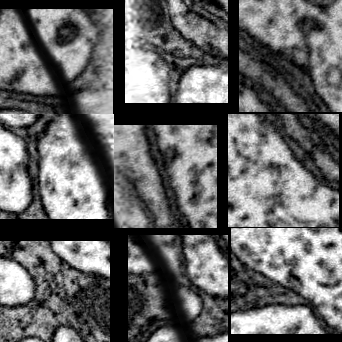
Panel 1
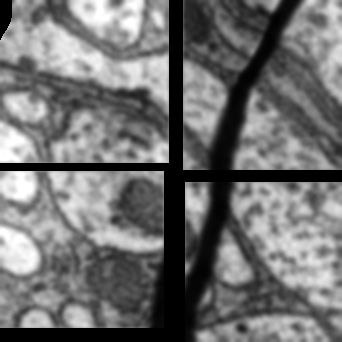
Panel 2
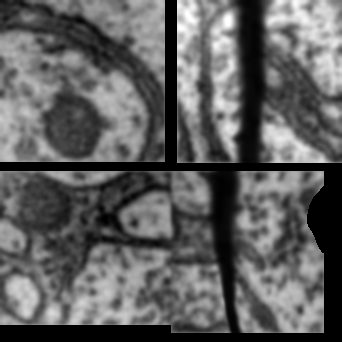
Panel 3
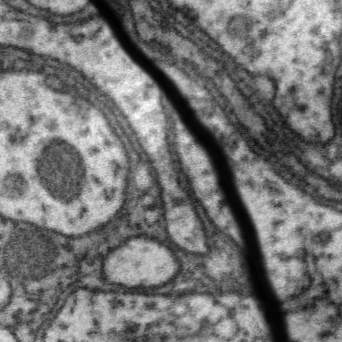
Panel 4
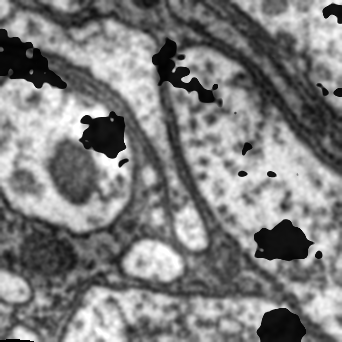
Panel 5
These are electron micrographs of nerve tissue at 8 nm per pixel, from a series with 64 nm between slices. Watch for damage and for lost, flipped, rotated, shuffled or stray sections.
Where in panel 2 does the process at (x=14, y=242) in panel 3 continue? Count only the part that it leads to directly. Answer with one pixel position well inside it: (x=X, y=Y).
(x=78, y=318)

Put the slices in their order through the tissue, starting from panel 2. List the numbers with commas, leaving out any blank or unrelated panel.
2, 1, 5, 4, 3

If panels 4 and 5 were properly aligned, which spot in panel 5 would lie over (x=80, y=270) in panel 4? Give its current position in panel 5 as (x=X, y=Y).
(x=93, y=263)

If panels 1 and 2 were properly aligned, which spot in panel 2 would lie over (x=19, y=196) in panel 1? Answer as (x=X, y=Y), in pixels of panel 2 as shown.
(x=23, y=184)

